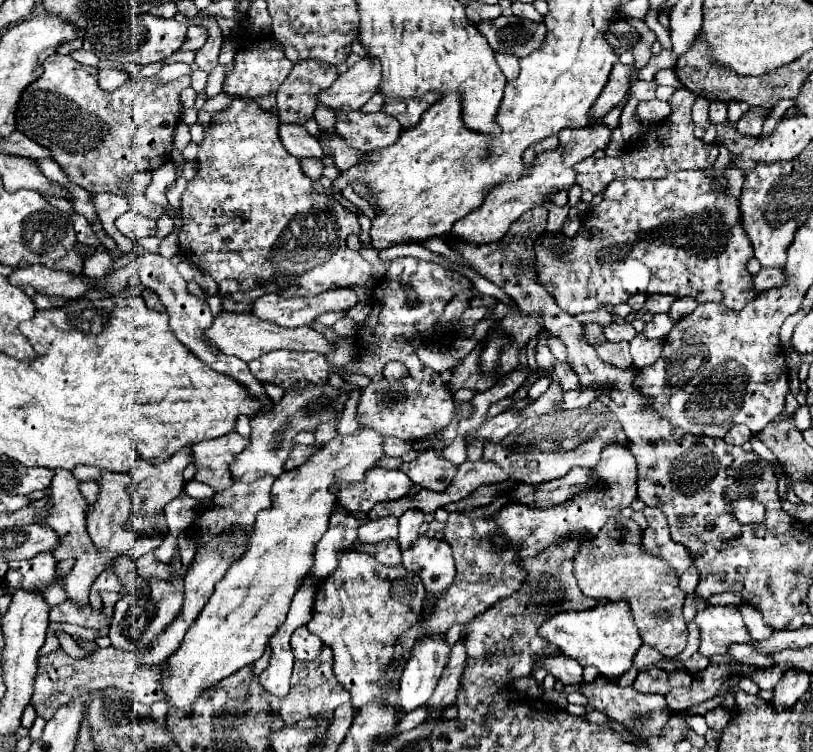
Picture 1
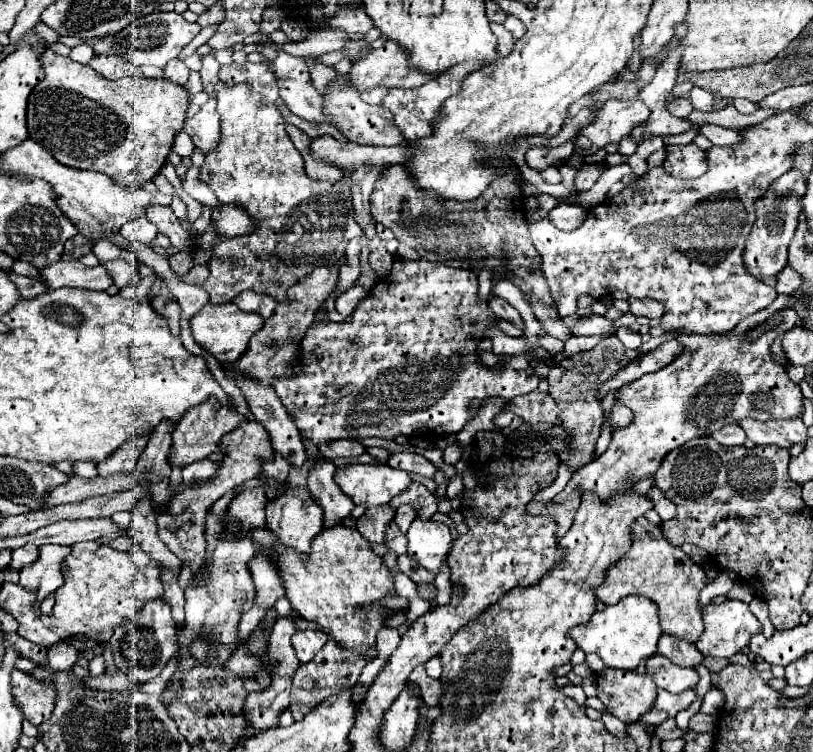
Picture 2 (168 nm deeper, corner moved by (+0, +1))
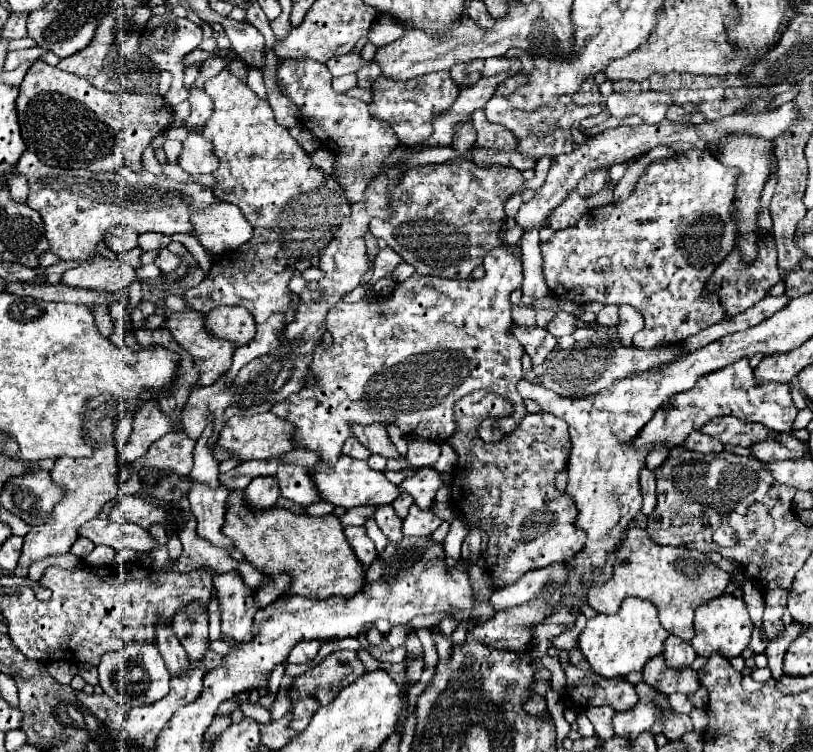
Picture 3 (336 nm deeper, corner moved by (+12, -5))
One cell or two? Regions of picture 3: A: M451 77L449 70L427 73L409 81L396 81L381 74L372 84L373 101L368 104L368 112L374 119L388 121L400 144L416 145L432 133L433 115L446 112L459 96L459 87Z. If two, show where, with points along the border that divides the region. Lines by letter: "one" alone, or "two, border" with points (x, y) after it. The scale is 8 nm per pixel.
A: one

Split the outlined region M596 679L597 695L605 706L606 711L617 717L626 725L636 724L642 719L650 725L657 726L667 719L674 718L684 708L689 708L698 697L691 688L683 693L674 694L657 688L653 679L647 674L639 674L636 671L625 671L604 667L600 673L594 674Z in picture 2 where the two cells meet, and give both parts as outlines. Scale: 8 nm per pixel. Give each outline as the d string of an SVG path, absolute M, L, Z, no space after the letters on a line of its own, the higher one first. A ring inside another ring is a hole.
M604 667L600 673L594 674L596 679L597 695L605 706L606 711L617 717L626 725L636 724L643 715L651 711L655 706L657 685L647 674L639 674L636 671L625 671L615 668Z
M658 688L655 700L655 706L651 711L643 715L642 720L650 725L657 726L667 719L674 718L684 708L689 708L698 697L696 692L691 688L683 693L674 694Z

